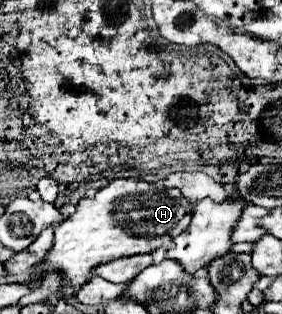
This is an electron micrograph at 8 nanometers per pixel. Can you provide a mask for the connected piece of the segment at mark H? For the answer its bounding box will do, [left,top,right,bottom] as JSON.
[32,178,192,298]

